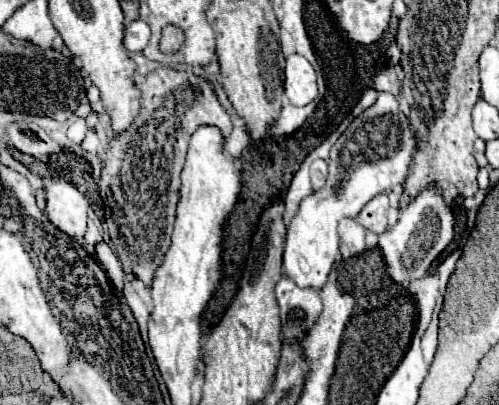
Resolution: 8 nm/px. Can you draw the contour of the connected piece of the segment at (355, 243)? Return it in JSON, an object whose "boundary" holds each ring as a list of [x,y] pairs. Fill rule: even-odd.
{"boundary":[[[342,218],[338,224],[340,240],[348,246],[350,254],[362,254],[366,250],[364,244],[364,228],[354,220],[354,218]]]}

